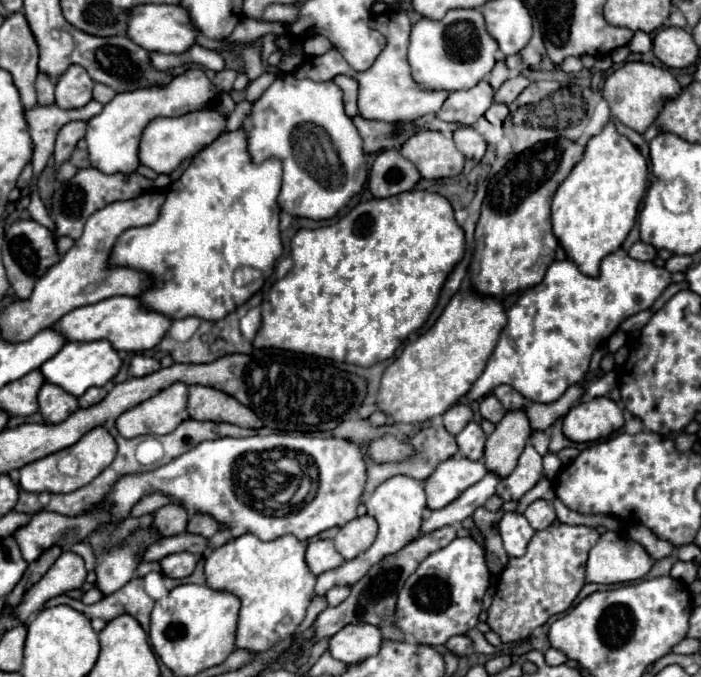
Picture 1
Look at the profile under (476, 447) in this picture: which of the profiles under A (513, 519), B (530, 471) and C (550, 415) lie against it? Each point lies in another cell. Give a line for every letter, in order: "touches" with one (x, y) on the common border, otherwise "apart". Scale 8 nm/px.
A: apart
B: apart
C: apart

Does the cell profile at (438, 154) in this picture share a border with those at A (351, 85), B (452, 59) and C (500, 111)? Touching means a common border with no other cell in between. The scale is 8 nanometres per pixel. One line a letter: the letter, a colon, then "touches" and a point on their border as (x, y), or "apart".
A: apart
B: apart
C: apart

